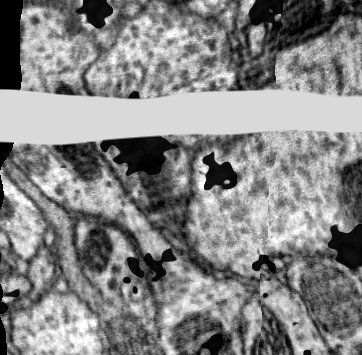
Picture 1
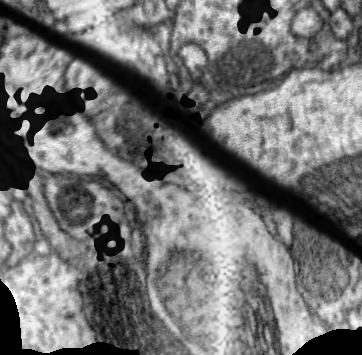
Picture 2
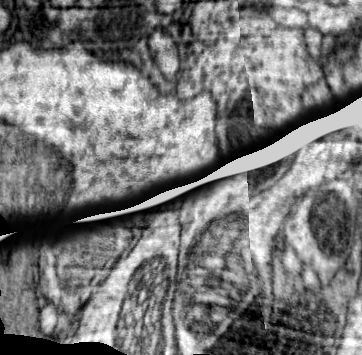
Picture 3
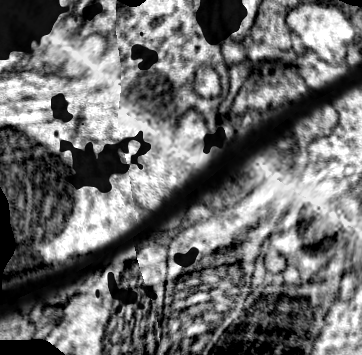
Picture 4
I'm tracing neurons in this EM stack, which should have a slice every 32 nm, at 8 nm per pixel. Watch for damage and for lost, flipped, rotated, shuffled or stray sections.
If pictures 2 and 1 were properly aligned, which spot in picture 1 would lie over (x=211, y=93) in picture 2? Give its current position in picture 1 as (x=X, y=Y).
(x=266, y=68)

